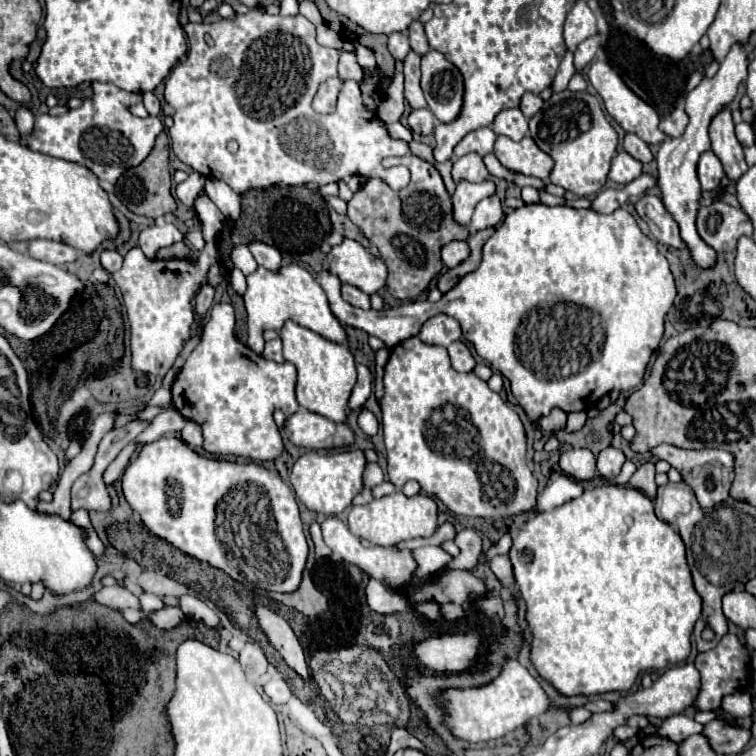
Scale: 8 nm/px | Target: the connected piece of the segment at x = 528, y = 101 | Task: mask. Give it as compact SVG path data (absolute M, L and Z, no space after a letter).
M524 93L524 97L522 97L522 103L520 103L520 111L530 119L536 111L540 111L540 107L542 107L542 99L538 97L538 95L534 95L534 93Z

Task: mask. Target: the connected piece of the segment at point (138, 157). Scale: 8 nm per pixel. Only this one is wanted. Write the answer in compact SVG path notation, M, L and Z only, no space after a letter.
M92 83L92 89L94 97L86 99L78 109L58 117L38 115L32 133L20 135L20 139L32 151L80 163L98 179L116 183L126 169L138 167L148 157L156 135L164 131L164 123L158 117L140 119L130 113L130 107L140 103L142 95L124 93L114 83Z

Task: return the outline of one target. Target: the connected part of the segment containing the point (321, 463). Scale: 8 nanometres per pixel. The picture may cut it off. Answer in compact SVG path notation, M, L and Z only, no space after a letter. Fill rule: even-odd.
M308 451L304 453L290 473L290 481L294 485L294 491L298 499L314 513L324 515L340 515L352 499L362 491L362 473L366 467L366 459L362 451L342 451L342 453L318 453Z

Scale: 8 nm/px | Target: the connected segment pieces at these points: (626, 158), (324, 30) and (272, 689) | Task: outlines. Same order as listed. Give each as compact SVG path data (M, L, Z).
M618 153L614 159L612 159L612 169L608 173L608 177L614 181L614 183L630 183L634 181L636 177L642 175L642 163L636 161L632 155L628 153Z
M318 25L316 27L318 31L318 43L324 45L324 47L332 47L332 49L342 49L342 39L336 31L332 31L328 25Z
M272 679L272 681L264 687L264 691L266 691L266 695L270 697L270 701L276 703L276 705L282 705L282 703L286 703L286 701L292 697L292 693L290 693L290 689L286 687L284 681L274 681L274 679Z

